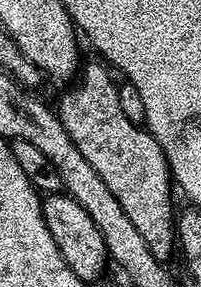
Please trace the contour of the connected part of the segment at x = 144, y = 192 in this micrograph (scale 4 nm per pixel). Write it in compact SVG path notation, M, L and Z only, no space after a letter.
M95 62L83 64L78 78L71 84L73 87L61 97L60 123L70 133L70 141L74 141L78 153L106 181L106 189L118 197L118 205L126 209L126 217L134 221L134 229L142 233L142 241L146 241L150 253L156 259L168 261L178 247L177 216L172 213L172 170L168 168L162 145L158 145L147 129L122 113L119 86L117 80L112 80L113 72L103 62Z

